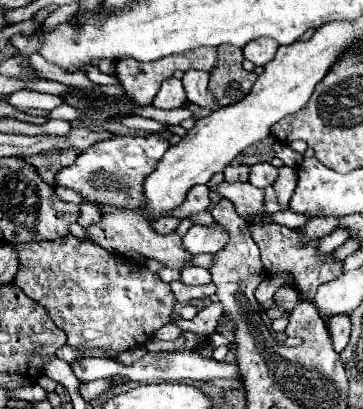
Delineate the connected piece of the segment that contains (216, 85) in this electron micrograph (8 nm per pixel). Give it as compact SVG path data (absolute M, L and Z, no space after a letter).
M220 46L218 48L220 62L210 72L210 92L218 98L220 106L240 102L256 82L254 72L246 72L242 68L242 50L236 46Z

